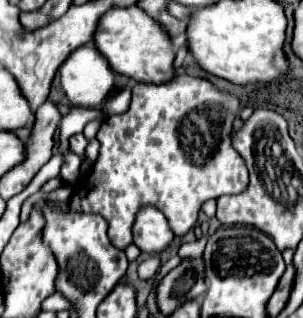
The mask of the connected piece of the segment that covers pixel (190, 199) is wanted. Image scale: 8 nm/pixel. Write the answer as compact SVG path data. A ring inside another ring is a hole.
M179 73L171 83L163 83L163 85L137 83L133 87L133 97L131 97L129 109L123 115L111 115L103 121L103 125L97 133L97 139L101 141L99 157L93 163L93 171L89 171L87 181L75 183L73 197L71 197L71 209L83 211L83 213L103 215L109 223L109 239L119 249L125 249L129 243L133 243L131 241L131 227L135 221L135 213L139 211L141 205L155 205L169 219L173 233L179 237L185 235L187 231L191 231L197 225L199 209L207 199L215 199L221 195L237 195L237 193L243 193L247 189L247 183L249 183L247 167L245 167L243 159L231 147L231 139L229 139L229 135L233 131L231 123L235 117L239 117L239 109L241 109L241 105L239 105L237 97L221 93L209 81L199 79L199 77L189 77L185 73ZM209 109L219 111L217 147L205 159L205 163L195 165L195 163L191 163L191 157L183 151L177 129L179 129L181 121L191 111L203 113Z

